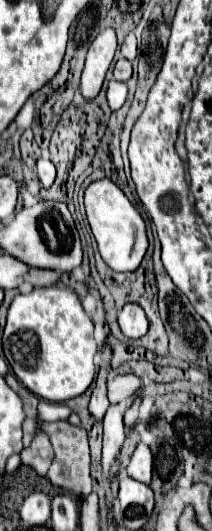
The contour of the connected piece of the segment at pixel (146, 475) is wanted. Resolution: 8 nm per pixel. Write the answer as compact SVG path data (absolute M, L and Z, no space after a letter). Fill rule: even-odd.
M138 443L136 451L130 457L130 463L126 467L126 473L128 473L128 477L132 477L132 479L148 485L150 483L150 477L152 477L152 463L154 463L154 457L152 457L148 445Z

